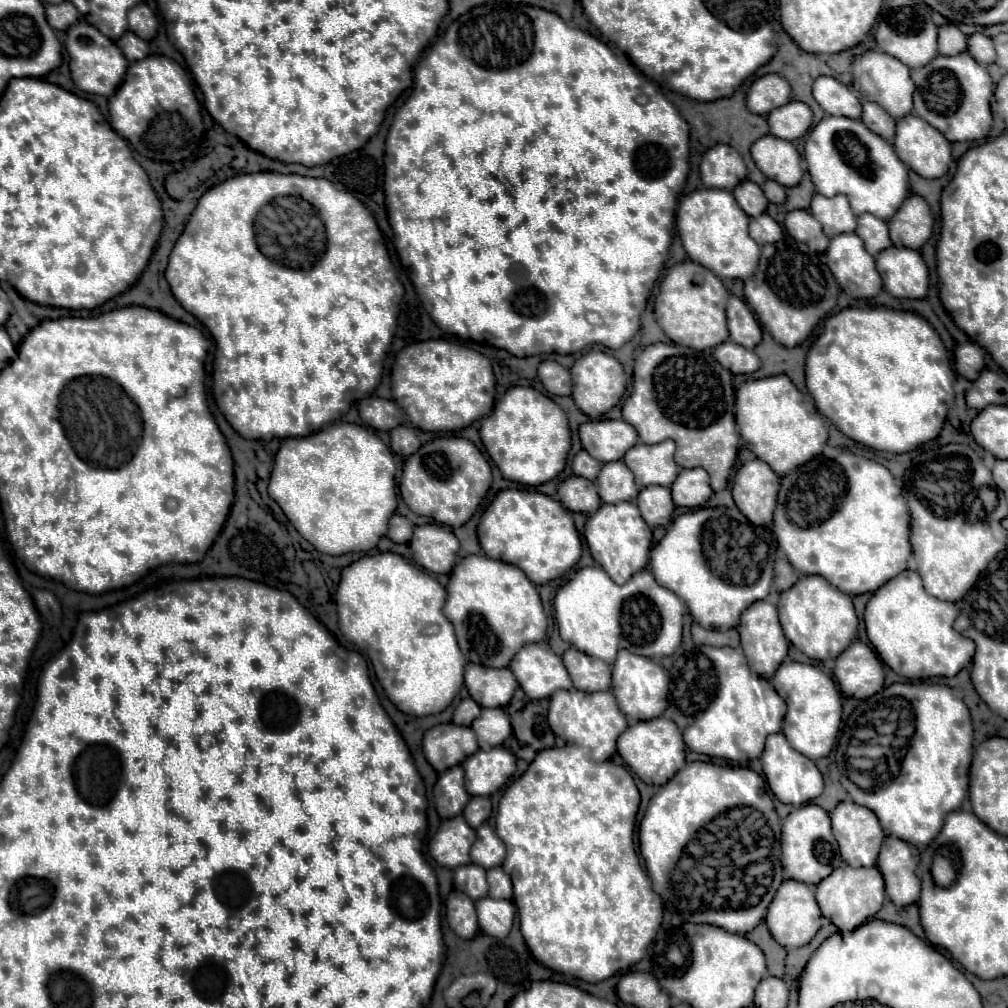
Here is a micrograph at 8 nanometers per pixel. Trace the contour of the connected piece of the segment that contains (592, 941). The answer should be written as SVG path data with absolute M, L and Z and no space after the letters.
M566 744L562 748L548 748L542 750L536 760L530 764L530 768L506 788L506 792L500 798L498 804L498 816L496 816L496 834L506 846L506 860L502 864L504 872L512 878L514 886L514 904L518 906L518 918L520 918L520 932L526 940L526 946L530 948L532 956L548 966L550 970L568 974L572 978L580 978L584 982L602 982L610 976L614 976L620 970L626 970L640 962L648 950L648 946L654 942L656 932L662 922L662 902L658 894L652 894L652 882L648 882L648 874L640 866L638 854L634 850L634 830L636 830L636 814L640 806L640 794L634 784L634 778L624 766L616 766L612 762L594 762L590 760L582 748L574 744Z

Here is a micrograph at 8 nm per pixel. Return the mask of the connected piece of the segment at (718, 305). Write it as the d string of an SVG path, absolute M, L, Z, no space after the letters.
M686 260L672 266L660 284L660 294L656 296L654 306L656 322L674 344L694 350L710 350L728 340L726 300L728 290L722 280L710 270L704 270L704 266Z

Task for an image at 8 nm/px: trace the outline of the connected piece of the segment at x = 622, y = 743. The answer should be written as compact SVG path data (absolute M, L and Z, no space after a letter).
M664 716L628 726L628 730L618 738L618 754L642 782L658 786L668 782L668 778L672 778L672 774L676 774L676 770L684 768L686 764L686 744L682 740L680 728Z

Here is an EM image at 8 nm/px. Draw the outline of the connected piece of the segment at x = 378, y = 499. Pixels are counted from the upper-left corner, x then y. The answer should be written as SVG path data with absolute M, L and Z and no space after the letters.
M336 422L316 434L304 438L286 438L274 458L268 492L280 504L286 518L296 530L316 546L316 550L332 556L348 552L368 552L388 530L388 520L396 510L393 453L368 428L348 422Z

